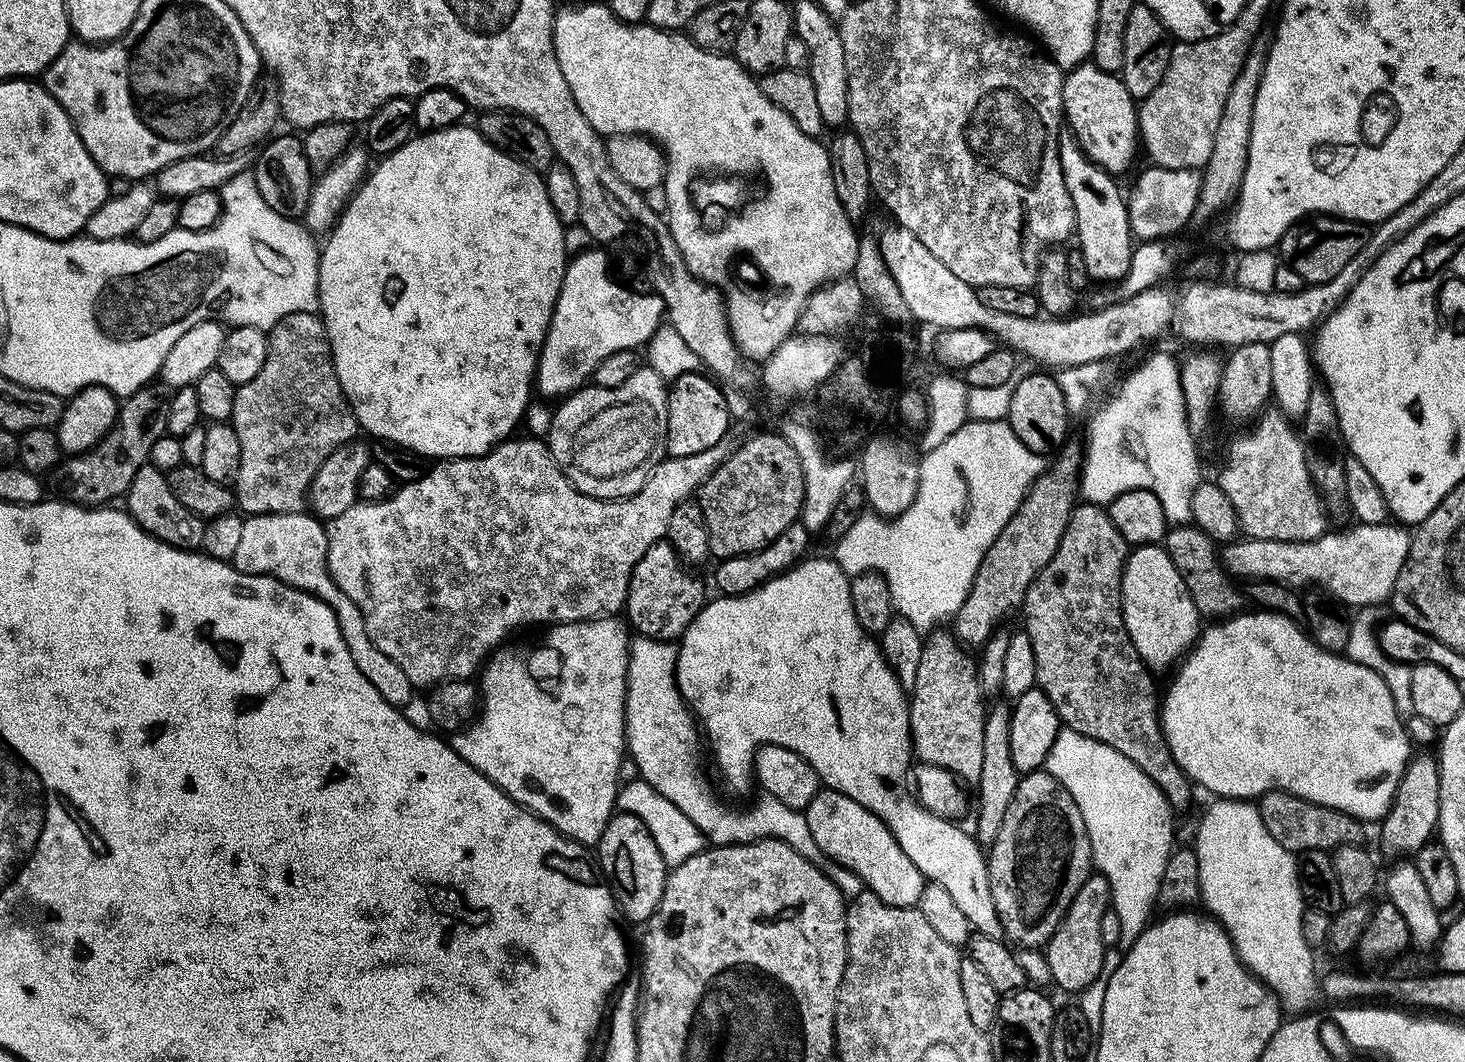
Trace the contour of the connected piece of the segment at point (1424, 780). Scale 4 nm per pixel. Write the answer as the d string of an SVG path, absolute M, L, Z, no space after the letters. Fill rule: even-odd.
M1416 754L1408 761L1404 776L1396 787L1392 808L1379 825L1380 844L1386 855L1393 858L1411 857L1433 839L1439 822L1439 774L1440 766L1435 755Z

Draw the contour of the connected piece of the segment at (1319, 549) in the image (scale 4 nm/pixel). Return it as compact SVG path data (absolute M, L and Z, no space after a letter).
M1358 522L1354 526L1348 531L1327 531L1316 540L1236 540L1223 547L1222 564L1236 578L1274 580L1295 588L1319 586L1352 608L1383 605L1382 602L1391 597L1398 574L1409 556L1411 531L1392 522Z

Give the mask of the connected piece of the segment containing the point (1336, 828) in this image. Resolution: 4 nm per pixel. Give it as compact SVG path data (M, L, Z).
M1267 792L1259 797L1258 807L1260 817L1274 834L1274 842L1282 846L1288 852L1299 854L1306 850L1322 850L1323 852L1335 850L1342 844L1359 845L1364 839L1365 825L1347 816L1346 813L1338 811L1336 808L1327 808L1321 804L1312 804L1309 800L1303 800L1301 796L1295 796L1293 792Z

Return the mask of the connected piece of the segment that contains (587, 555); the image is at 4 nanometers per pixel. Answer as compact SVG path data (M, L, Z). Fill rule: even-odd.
M509 438L503 444L497 444L485 456L458 456L440 458L429 467L428 472L418 482L400 484L387 500L379 500L373 504L357 502L346 510L346 514L338 514L327 525L328 530L328 569L330 578L362 610L362 622L366 622L366 634L370 634L370 642L386 654L398 666L402 666L402 674L410 678L417 689L431 689L445 680L466 680L477 675L478 669L489 659L491 653L501 647L507 632L520 628L523 624L544 624L551 626L557 622L569 624L575 620L594 620L598 616L611 616L619 613L626 602L628 579L642 554L654 546L654 542L665 539L670 526L670 514L674 514L674 506L678 502L689 499L699 493L700 487L707 482L710 474L714 474L717 466L732 453L734 447L731 439L719 440L710 450L702 450L702 454L686 454L685 456L668 456L651 472L646 482L633 496L625 496L618 500L600 500L596 496L588 496L580 492L566 478L566 474L556 465L547 443L540 438L516 440Z

